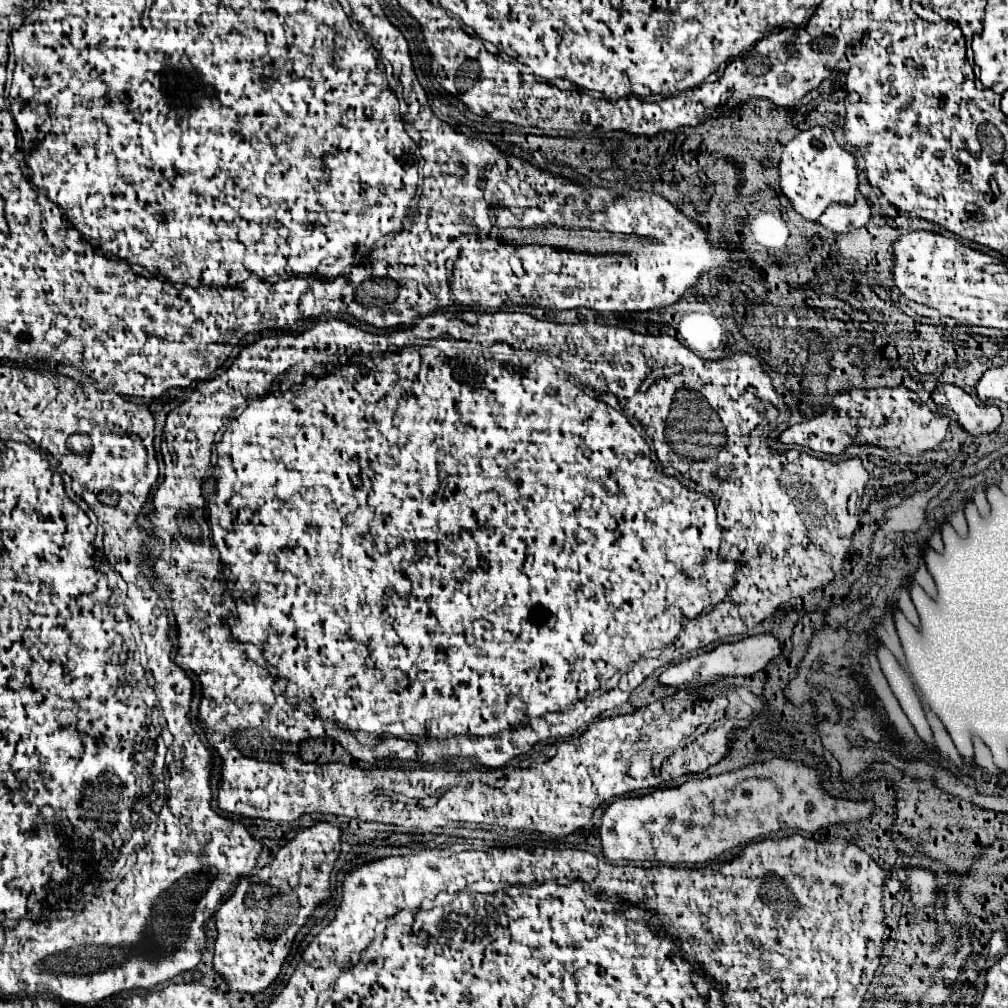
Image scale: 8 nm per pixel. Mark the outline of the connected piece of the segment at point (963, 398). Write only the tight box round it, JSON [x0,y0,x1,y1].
[935,383,1001,437]

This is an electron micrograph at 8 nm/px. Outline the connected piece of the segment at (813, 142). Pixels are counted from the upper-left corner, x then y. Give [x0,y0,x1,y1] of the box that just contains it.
[779,129,857,221]

